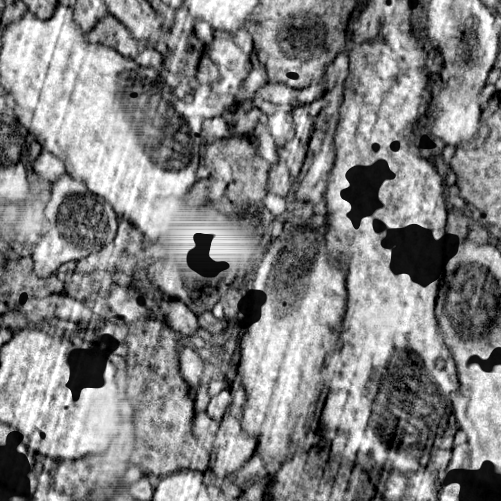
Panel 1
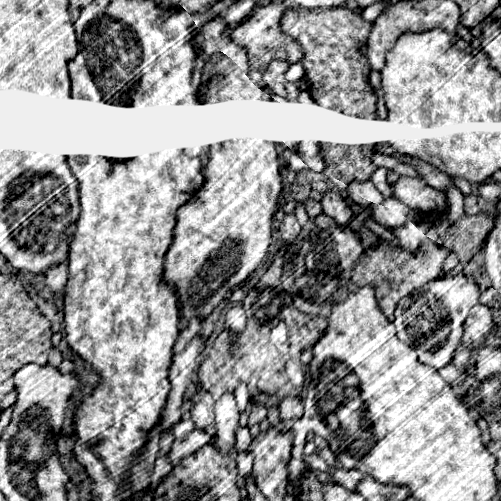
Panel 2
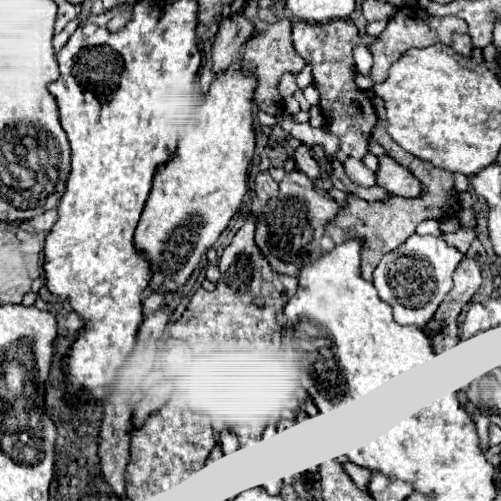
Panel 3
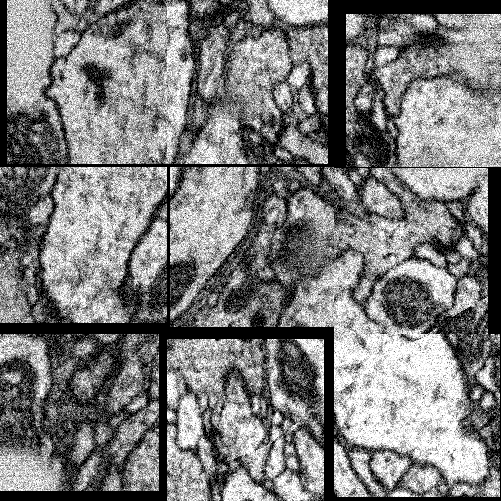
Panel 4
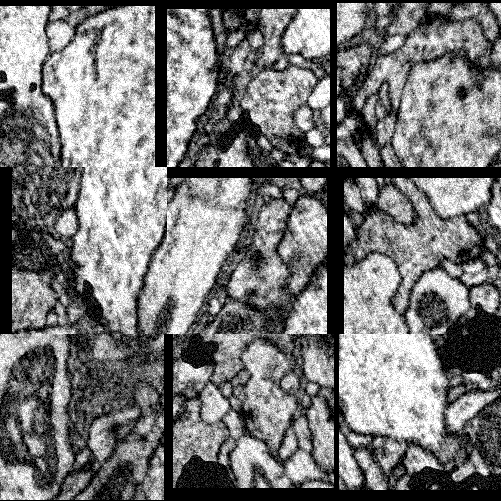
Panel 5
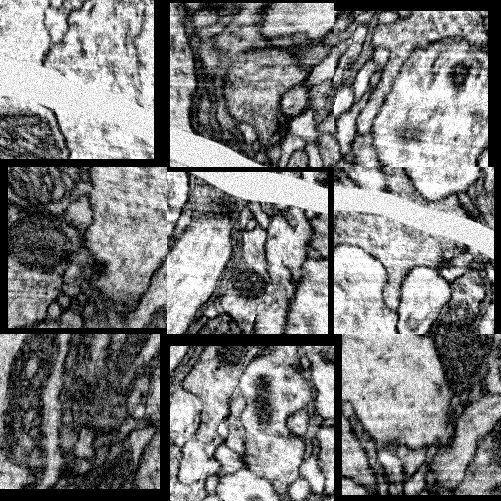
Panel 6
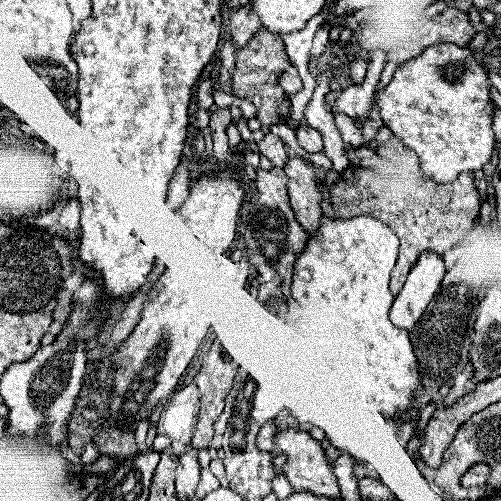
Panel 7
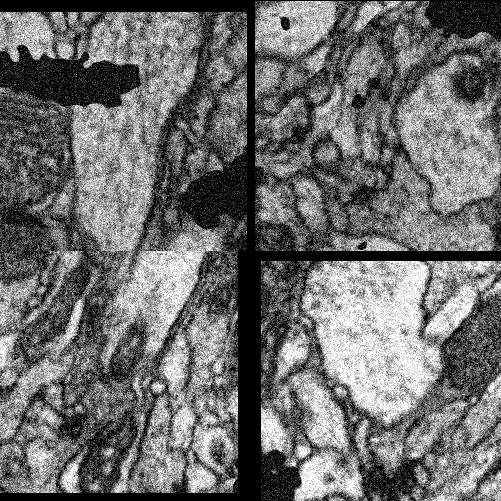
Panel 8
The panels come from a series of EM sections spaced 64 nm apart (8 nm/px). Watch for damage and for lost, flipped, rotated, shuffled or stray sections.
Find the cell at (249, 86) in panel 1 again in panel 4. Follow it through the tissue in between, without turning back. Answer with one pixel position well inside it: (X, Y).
(206, 451)

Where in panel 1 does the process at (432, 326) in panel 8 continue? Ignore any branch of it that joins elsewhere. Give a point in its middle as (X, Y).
(80, 223)

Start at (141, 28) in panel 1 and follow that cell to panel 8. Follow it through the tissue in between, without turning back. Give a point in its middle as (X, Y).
(325, 421)

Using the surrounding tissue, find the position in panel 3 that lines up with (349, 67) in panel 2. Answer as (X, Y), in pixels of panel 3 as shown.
(354, 78)

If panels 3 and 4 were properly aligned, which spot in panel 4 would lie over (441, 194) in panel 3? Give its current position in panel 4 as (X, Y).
(434, 218)

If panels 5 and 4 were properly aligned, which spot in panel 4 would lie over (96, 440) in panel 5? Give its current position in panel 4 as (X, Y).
(79, 434)

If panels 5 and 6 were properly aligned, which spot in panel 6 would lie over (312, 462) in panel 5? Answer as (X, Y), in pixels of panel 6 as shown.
(326, 500)

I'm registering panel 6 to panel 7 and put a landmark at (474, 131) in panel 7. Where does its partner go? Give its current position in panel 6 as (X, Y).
(457, 160)

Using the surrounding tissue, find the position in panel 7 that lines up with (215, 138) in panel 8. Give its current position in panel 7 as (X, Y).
(236, 96)

